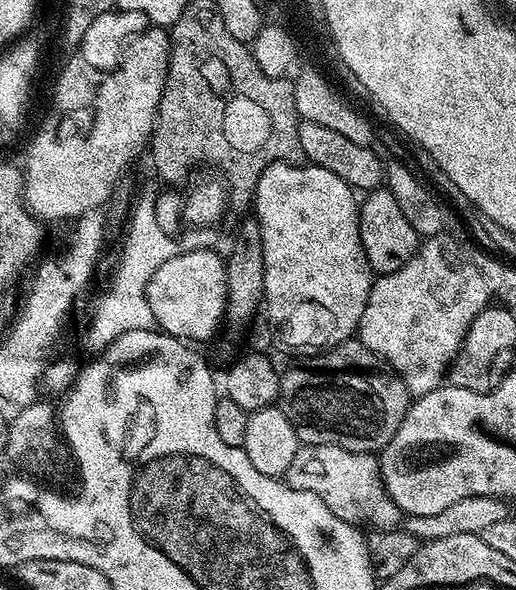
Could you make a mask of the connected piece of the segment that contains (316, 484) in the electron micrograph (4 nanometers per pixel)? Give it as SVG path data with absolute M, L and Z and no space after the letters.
M305 444L298 454L294 454L282 479L294 490L310 490L310 494L318 494L334 515L361 529L387 530L401 523L400 507L384 489L379 459L371 452L351 452L342 446Z

